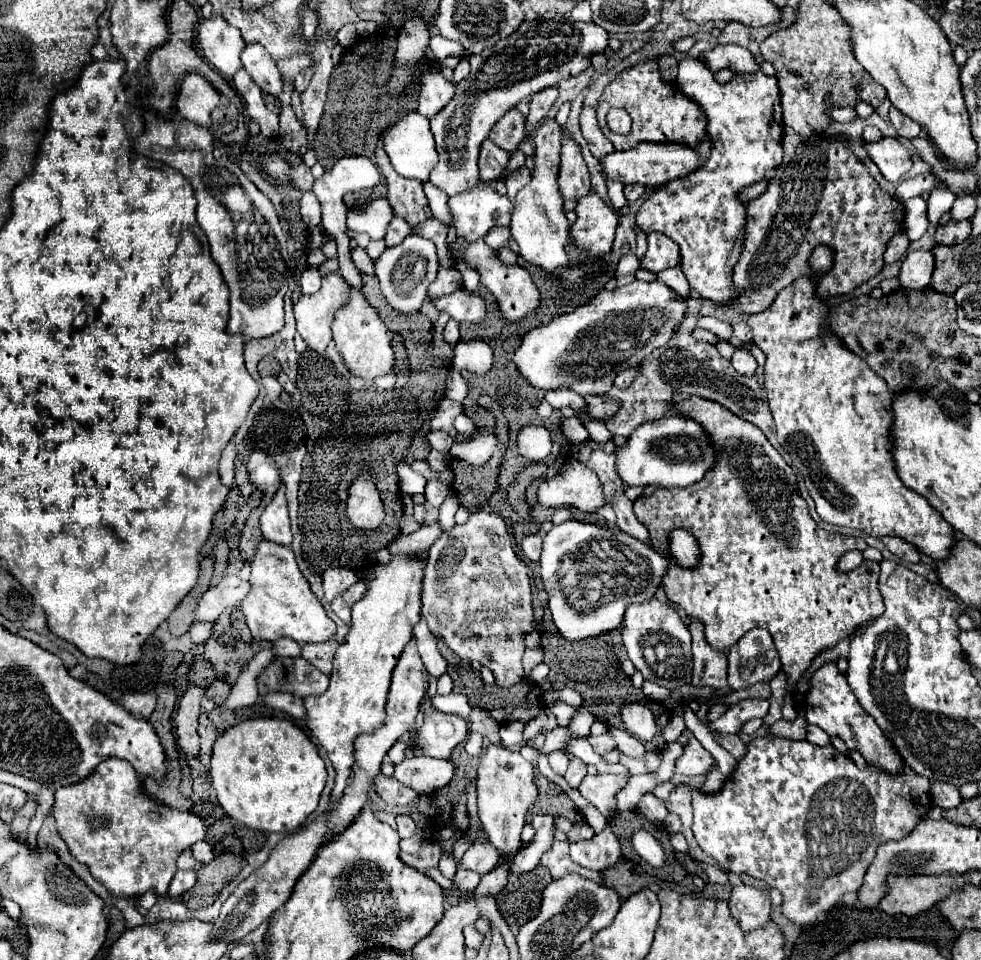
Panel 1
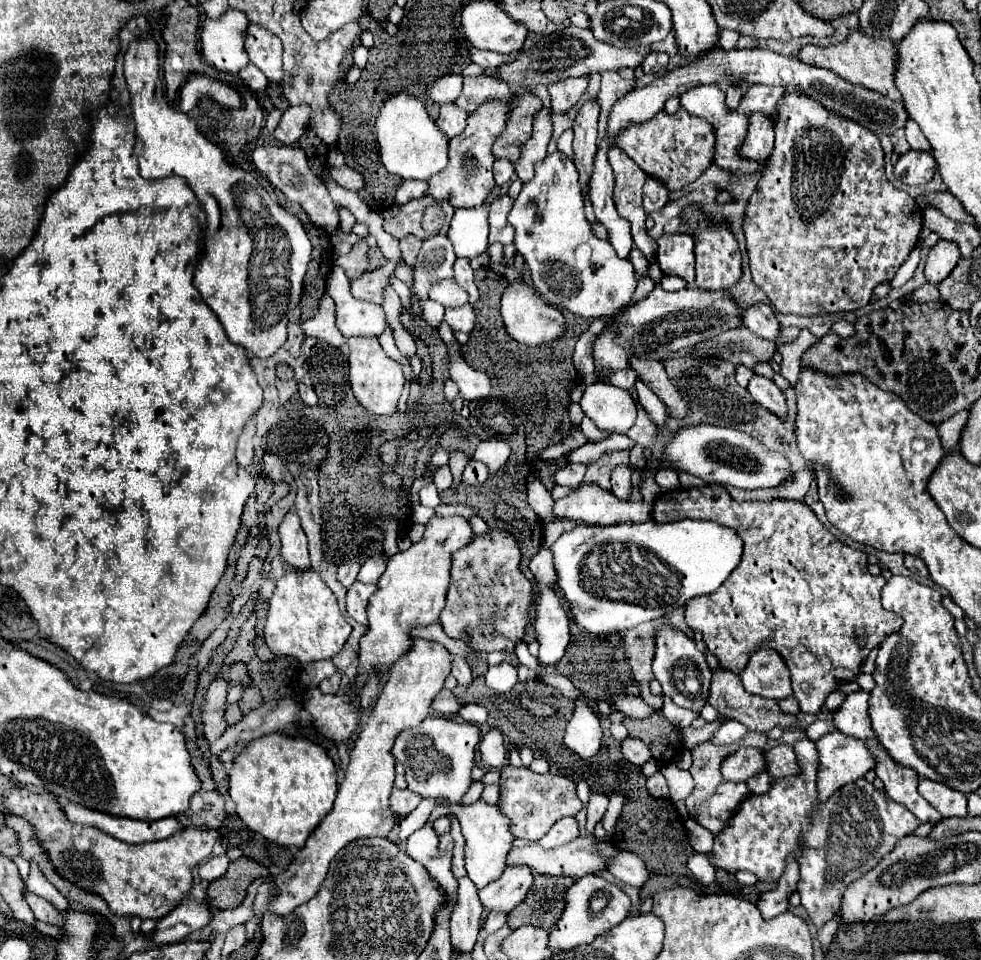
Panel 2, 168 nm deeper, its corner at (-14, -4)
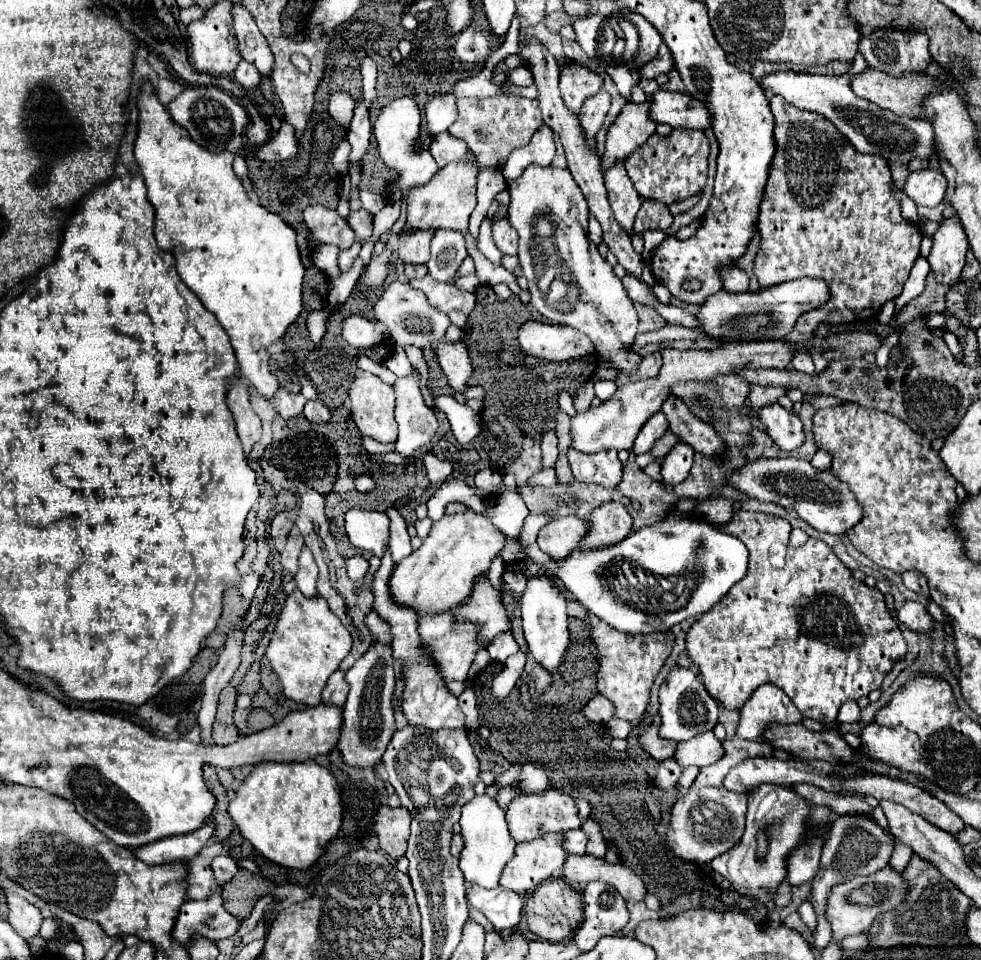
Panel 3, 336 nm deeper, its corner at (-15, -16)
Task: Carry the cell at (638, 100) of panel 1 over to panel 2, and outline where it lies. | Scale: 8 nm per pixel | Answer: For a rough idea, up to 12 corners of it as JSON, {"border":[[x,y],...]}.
{"border":[[683,108],[615,144],[669,190],[713,164],[715,132]]}

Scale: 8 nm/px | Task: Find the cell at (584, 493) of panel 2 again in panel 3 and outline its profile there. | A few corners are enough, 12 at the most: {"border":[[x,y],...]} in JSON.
{"border":[[570,514],[546,524],[538,546],[564,560],[584,538],[584,520]]}

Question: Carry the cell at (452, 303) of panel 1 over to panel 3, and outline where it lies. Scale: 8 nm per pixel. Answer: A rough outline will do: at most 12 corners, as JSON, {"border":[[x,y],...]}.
{"border":[[430,274],[412,280],[430,304],[442,312],[470,314],[476,302],[472,292]]}

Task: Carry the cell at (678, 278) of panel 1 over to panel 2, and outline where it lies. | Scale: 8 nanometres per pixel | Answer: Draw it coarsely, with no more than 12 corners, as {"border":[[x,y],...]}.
{"border":[[663,276],[661,286],[667,292],[687,288],[687,282],[675,276]]}

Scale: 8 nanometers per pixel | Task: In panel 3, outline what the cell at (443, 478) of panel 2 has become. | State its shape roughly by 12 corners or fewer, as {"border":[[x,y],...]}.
{"border":[[434,454],[424,456],[424,468],[432,484],[452,476],[452,464]]}

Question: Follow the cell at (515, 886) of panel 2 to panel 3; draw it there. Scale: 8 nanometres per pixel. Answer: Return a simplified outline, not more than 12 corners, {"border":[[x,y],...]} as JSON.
{"border":[[564,832],[516,844],[500,884],[524,896],[560,874]]}

